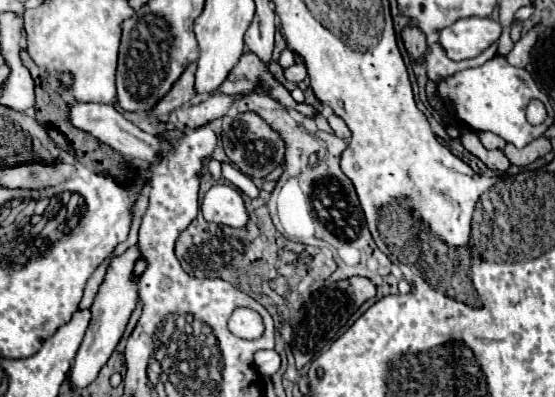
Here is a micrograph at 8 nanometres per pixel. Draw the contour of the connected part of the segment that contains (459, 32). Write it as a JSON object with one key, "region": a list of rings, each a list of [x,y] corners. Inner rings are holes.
{"region":[[[466,17],[438,31],[438,43],[454,61],[480,55],[490,43],[500,37],[500,23],[488,17]]]}

